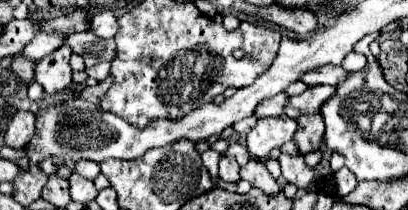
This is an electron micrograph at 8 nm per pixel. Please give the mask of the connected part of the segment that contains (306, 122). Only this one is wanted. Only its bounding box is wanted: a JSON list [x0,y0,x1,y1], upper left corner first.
[295,116,323,154]

